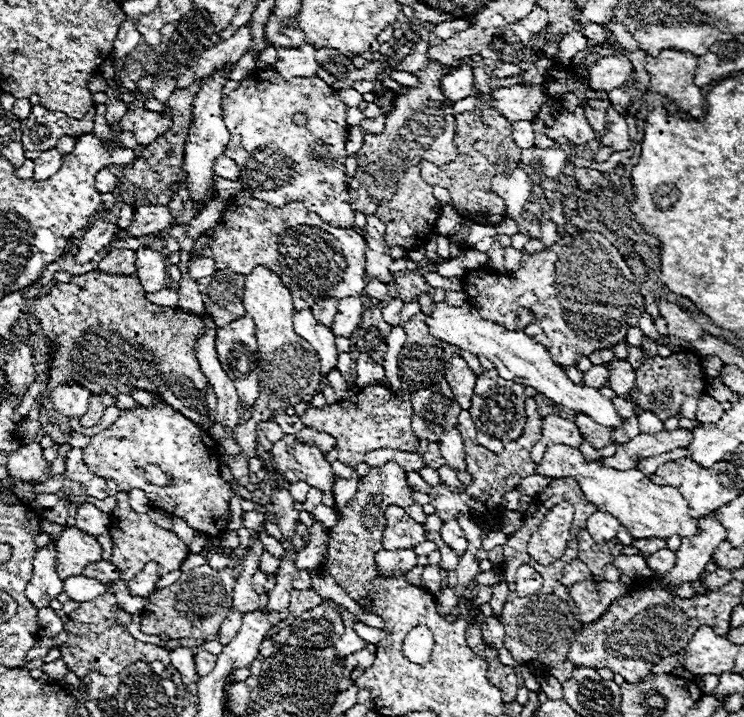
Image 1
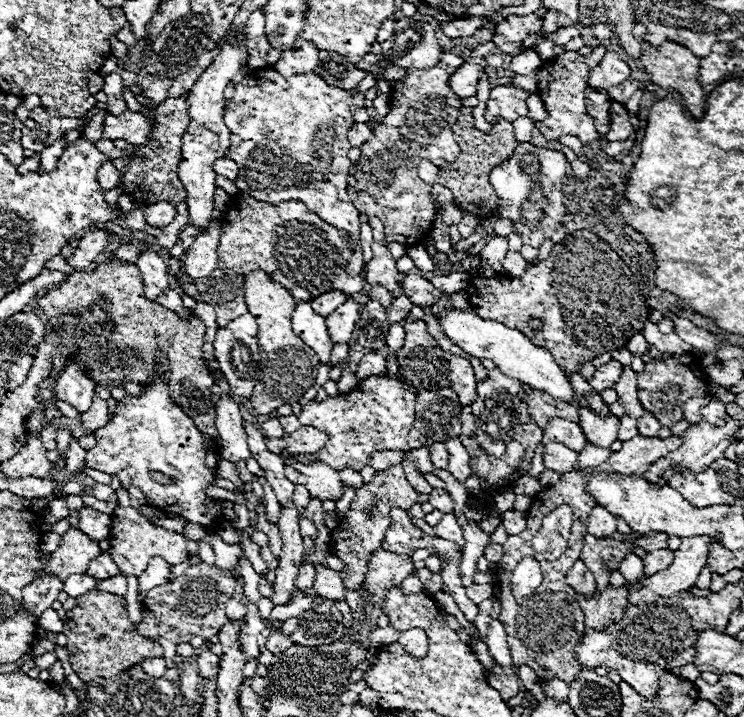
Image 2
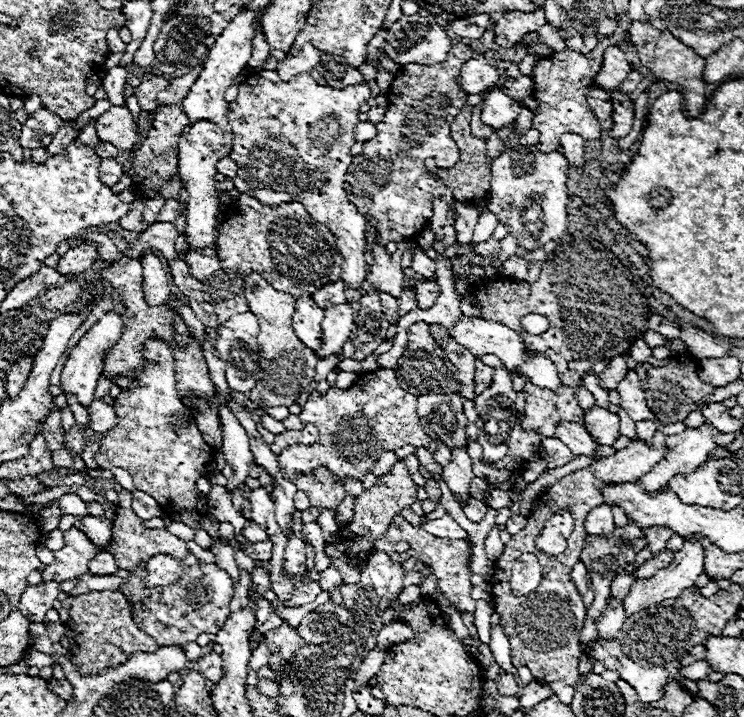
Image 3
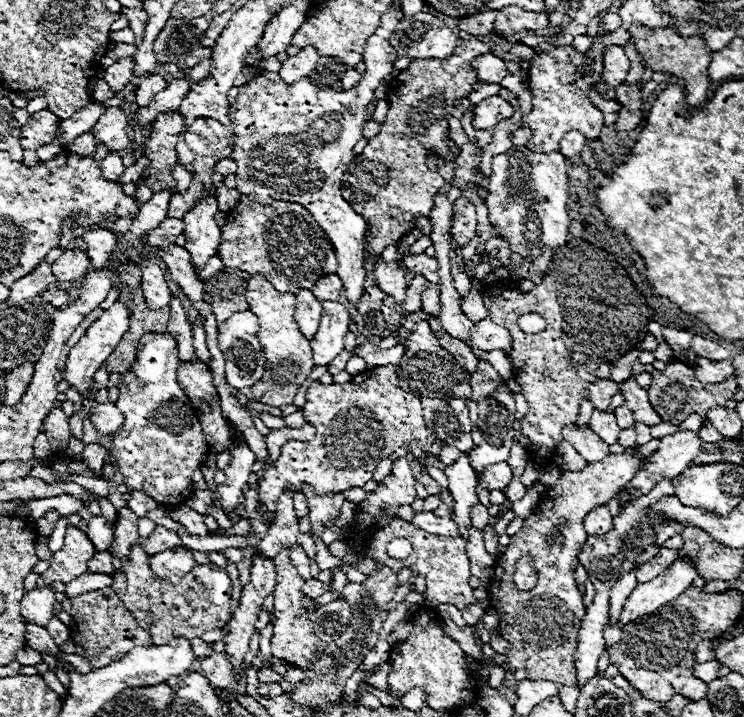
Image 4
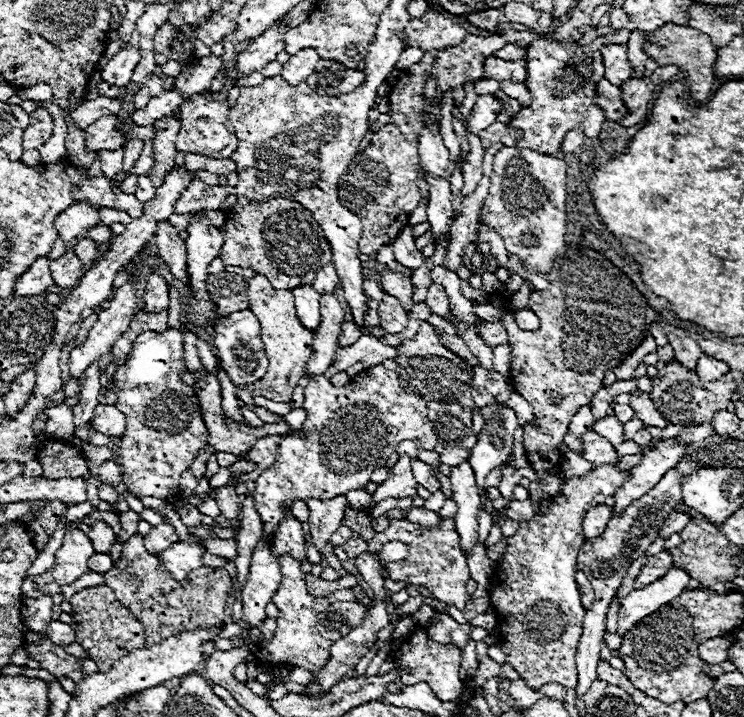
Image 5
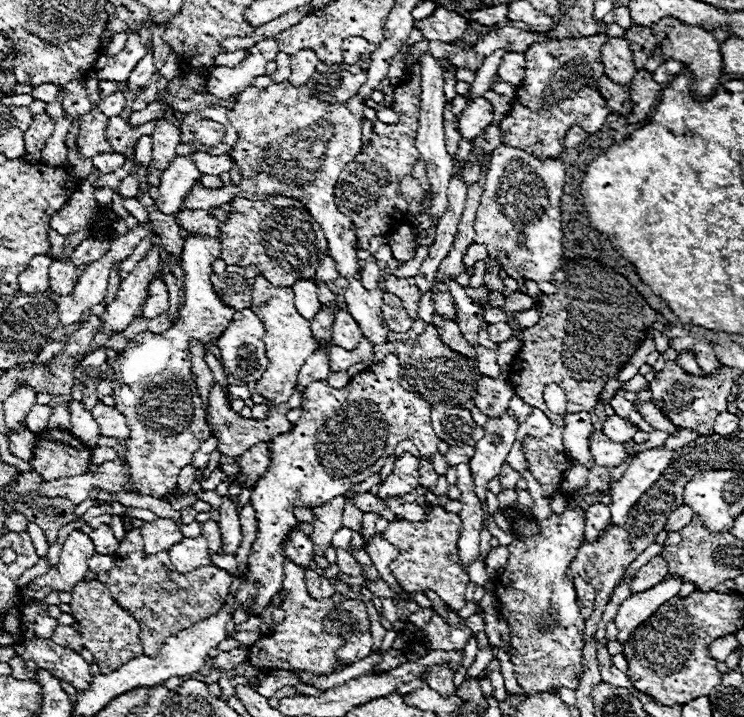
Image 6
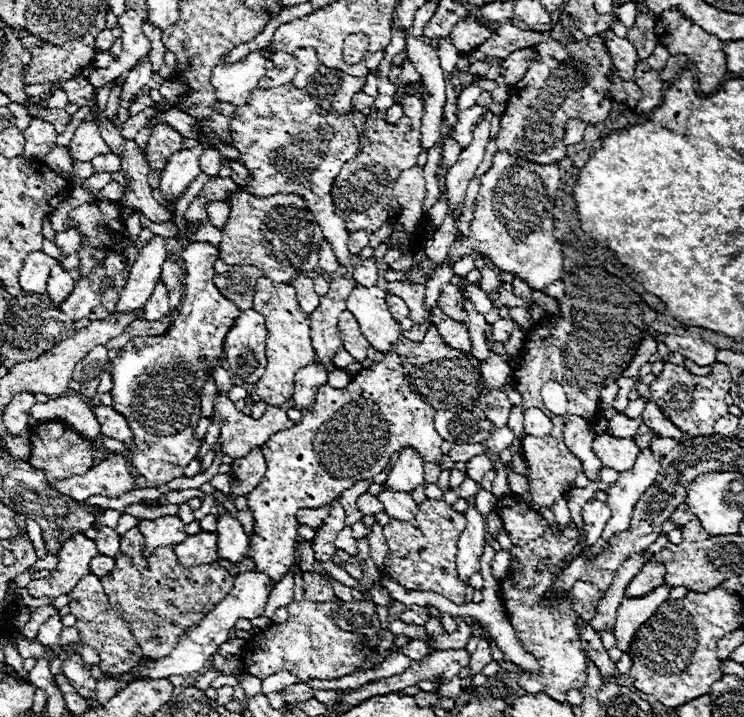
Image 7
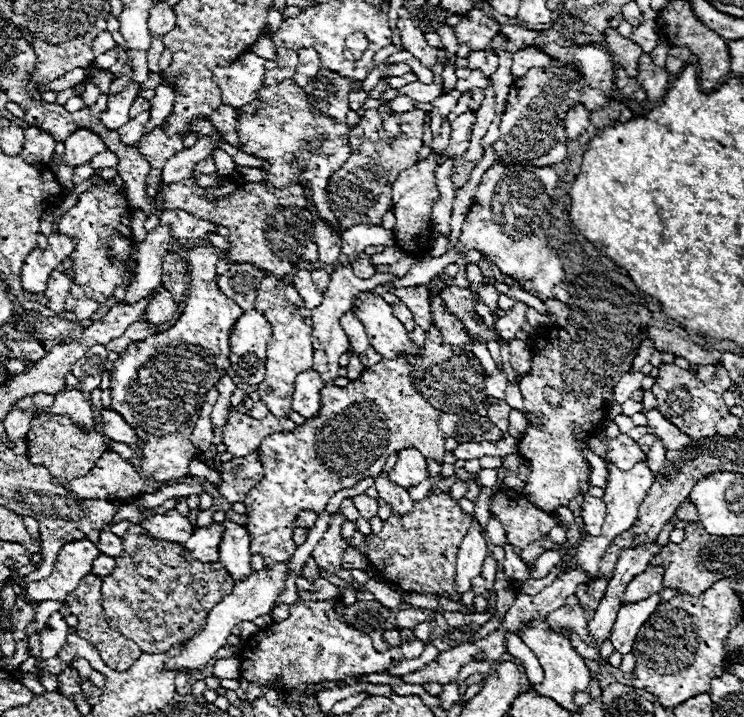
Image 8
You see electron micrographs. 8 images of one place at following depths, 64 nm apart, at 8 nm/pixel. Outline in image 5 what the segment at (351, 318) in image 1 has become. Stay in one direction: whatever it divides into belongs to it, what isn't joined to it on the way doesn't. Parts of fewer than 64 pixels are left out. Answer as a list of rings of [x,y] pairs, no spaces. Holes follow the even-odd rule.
[[[322,296],[320,298],[322,304],[322,322],[320,328],[314,332],[314,352],[310,356],[310,364],[308,364],[308,374],[324,374],[330,366],[332,360],[340,348],[338,338],[342,332],[342,322],[344,322],[344,308],[340,306],[340,302],[336,300],[336,296]]]

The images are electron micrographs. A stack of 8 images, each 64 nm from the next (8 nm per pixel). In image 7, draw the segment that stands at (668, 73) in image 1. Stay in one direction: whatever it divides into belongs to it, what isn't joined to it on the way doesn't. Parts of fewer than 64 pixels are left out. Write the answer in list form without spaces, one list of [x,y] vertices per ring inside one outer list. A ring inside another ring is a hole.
[[[670,10],[670,12],[662,12],[662,16],[656,18],[656,36],[660,40],[662,46],[666,46],[666,50],[670,54],[684,54],[688,56],[688,60],[696,66],[696,78],[698,78],[698,88],[704,94],[714,92],[720,86],[720,78],[728,72],[726,68],[726,56],[722,52],[722,40],[714,34],[708,34],[706,30],[698,28],[696,24],[690,24],[690,20],[686,20],[678,10]]]

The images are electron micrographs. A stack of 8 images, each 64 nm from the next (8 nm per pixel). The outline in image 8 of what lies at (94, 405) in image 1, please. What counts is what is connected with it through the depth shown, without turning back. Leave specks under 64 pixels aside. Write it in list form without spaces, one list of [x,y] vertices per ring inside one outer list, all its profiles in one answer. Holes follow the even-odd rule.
[[[102,408],[98,414],[100,414],[100,422],[102,422],[102,432],[110,440],[124,442],[124,444],[130,444],[130,446],[138,442],[138,436],[134,434],[134,430],[126,424],[126,420],[118,412]]]

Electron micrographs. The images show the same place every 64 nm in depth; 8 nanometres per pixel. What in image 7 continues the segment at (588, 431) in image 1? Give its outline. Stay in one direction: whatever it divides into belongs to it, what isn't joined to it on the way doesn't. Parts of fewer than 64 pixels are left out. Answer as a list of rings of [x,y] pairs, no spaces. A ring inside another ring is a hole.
[[[618,414],[616,418],[610,418],[608,420],[608,430],[606,432],[612,434],[614,438],[630,438],[638,430],[640,422],[642,422],[642,418],[632,420],[632,418],[624,416],[624,414]]]

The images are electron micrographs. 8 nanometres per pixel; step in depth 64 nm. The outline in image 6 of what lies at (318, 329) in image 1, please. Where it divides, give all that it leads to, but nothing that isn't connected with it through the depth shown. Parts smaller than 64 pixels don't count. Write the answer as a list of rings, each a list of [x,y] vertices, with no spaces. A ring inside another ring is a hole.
[[[298,280],[298,284],[294,284],[292,290],[294,290],[294,304],[296,304],[300,316],[306,318],[308,322],[312,322],[320,310],[316,284],[312,280]]]

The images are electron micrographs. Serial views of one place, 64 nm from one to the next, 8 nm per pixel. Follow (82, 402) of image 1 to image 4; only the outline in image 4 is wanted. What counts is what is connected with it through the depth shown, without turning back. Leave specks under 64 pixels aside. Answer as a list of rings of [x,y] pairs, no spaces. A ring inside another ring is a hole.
[[[120,298],[112,308],[104,310],[100,314],[100,318],[96,322],[90,324],[90,328],[86,330],[86,334],[78,340],[76,346],[70,348],[70,354],[68,354],[68,360],[66,360],[66,370],[64,370],[64,380],[78,388],[80,396],[88,396],[88,388],[94,380],[94,374],[98,372],[98,368],[106,362],[106,358],[110,356],[110,352],[116,348],[116,344],[120,342],[120,338],[126,334],[128,330],[128,304],[124,298]]]

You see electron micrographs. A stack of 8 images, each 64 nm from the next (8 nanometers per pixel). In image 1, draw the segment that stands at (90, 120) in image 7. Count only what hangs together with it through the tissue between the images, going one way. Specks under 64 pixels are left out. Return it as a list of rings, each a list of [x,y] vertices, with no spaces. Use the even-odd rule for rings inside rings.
[[[134,108],[134,110],[128,110],[126,116],[120,120],[120,128],[124,132],[132,132],[136,136],[136,142],[146,146],[172,128],[172,118],[168,114]]]

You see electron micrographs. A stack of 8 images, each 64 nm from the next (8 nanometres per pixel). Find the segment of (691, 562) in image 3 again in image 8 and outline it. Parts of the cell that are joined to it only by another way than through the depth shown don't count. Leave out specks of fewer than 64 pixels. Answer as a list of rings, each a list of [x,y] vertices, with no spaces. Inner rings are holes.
[[[662,590],[646,600],[622,604],[614,628],[610,632],[610,642],[614,644],[614,650],[618,650],[620,654],[628,654],[632,650],[638,630],[650,618],[650,614],[656,610],[660,602],[662,602]]]

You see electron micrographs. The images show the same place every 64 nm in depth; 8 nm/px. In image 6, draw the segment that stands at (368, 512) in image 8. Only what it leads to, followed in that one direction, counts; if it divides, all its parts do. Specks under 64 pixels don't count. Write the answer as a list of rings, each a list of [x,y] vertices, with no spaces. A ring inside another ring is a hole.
[[[370,492],[354,494],[354,496],[352,496],[352,504],[354,504],[358,510],[362,510],[362,512],[378,512],[378,514],[384,516],[386,520],[394,520],[394,518],[396,518],[396,514],[394,514],[390,508],[386,508],[386,506],[382,504],[382,500],[378,500],[376,496],[372,496]]]

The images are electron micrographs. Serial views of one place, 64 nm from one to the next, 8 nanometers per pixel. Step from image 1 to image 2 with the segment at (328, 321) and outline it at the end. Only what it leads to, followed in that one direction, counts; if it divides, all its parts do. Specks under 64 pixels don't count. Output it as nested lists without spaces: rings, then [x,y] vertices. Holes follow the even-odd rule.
[[[326,292],[318,298],[312,300],[312,308],[314,312],[318,312],[322,318],[328,318],[330,312],[334,312],[338,308],[338,304],[342,304],[342,300],[346,300],[348,296],[340,294],[340,292]]]

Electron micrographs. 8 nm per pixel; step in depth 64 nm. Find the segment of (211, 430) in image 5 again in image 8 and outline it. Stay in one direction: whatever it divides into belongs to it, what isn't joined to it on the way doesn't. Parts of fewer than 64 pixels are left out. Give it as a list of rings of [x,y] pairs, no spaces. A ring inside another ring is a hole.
[[[230,406],[228,410],[228,422],[224,426],[222,444],[226,446],[226,452],[230,452],[236,458],[244,458],[250,452],[256,452],[266,436],[272,432],[292,432],[296,424],[290,418],[276,418],[274,414],[268,414],[262,420],[254,420],[252,416],[238,412]]]

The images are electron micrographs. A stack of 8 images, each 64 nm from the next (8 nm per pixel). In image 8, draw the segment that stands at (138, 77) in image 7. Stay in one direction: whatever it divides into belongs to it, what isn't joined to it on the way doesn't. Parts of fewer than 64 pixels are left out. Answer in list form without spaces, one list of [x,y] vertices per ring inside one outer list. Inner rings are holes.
[[[136,80],[128,82],[128,86],[116,94],[108,98],[108,110],[102,112],[102,124],[106,128],[114,128],[118,130],[120,126],[124,126],[130,118],[128,118],[128,110],[132,106],[132,102],[138,98],[140,94],[140,84]]]

